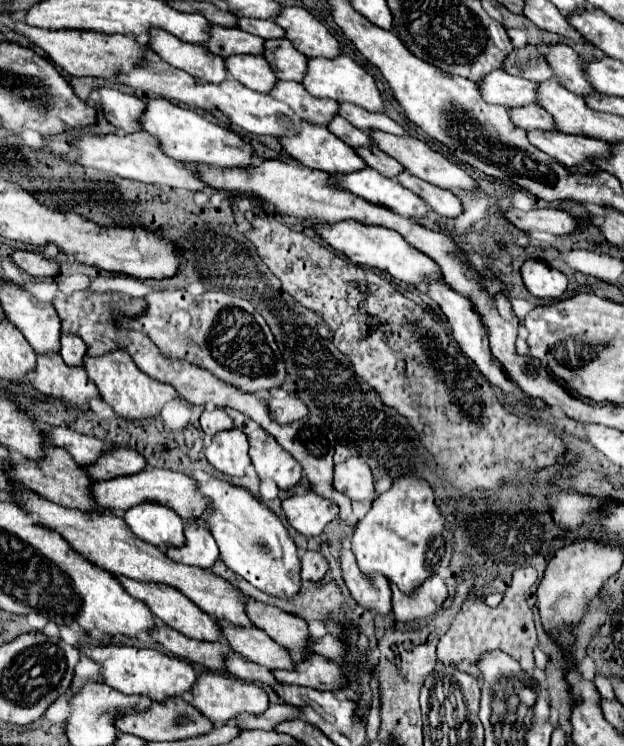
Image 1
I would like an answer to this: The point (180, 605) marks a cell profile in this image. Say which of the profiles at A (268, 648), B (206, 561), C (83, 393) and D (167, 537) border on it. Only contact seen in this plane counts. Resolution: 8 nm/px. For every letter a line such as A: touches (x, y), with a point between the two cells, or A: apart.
A: touches (219, 629)
B: apart
C: apart
D: apart

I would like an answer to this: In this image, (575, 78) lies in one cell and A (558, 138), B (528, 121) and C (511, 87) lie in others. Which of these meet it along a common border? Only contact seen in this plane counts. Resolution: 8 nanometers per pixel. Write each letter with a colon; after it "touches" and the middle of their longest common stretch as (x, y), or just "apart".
A: apart
B: apart
C: apart

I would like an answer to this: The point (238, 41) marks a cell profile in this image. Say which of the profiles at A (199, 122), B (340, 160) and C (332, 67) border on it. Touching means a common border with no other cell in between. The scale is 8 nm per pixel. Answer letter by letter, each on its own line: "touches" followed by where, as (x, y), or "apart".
A: apart
B: apart
C: apart

